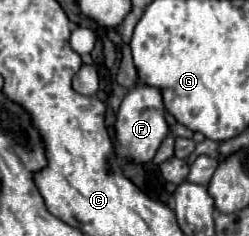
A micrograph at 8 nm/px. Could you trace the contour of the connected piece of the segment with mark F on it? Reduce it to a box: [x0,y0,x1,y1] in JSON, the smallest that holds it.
[116,83,170,163]

